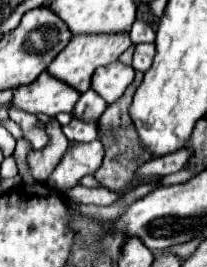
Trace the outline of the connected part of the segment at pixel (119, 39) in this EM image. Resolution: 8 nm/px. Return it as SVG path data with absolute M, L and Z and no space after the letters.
M118 32L118 34L78 34L70 40L68 48L56 56L56 60L48 66L48 72L52 76L64 80L78 92L86 92L90 88L90 78L98 66L106 66L118 60L118 56L132 46L130 34L128 32Z

